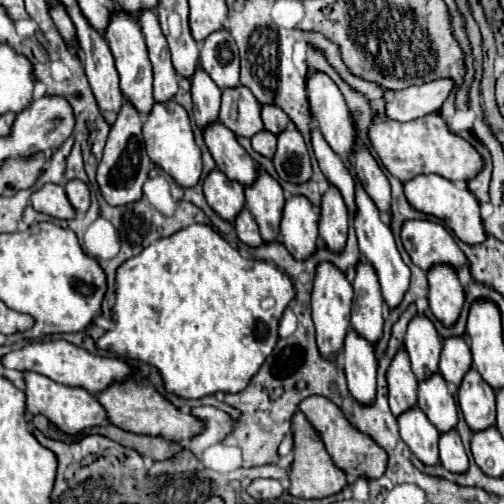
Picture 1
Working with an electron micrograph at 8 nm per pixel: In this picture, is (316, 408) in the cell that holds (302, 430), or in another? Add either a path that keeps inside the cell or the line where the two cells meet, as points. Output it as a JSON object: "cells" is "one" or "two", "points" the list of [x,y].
{"cells":"two","points":[[299,411],[305,414],[307,420],[319,433],[327,454],[331,457],[333,464],[340,470]]}

